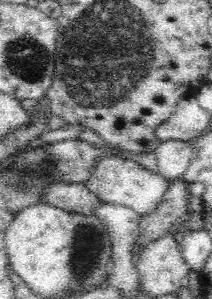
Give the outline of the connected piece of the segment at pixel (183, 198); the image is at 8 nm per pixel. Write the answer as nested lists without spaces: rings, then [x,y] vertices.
[[[182,180],[170,182],[168,192],[164,195],[164,202],[159,206],[158,212],[153,215],[141,217],[141,234],[137,238],[137,248],[140,250],[151,241],[165,236],[173,224],[180,222],[180,217],[187,211],[189,201],[188,184]]]

